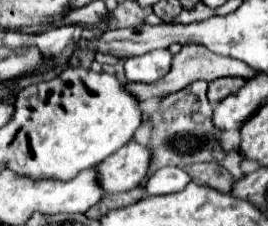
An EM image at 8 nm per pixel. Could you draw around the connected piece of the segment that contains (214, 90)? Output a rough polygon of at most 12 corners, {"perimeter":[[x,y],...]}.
{"perimeter":[[218,78],[208,84],[208,98],[218,104],[236,94],[246,80]]}

